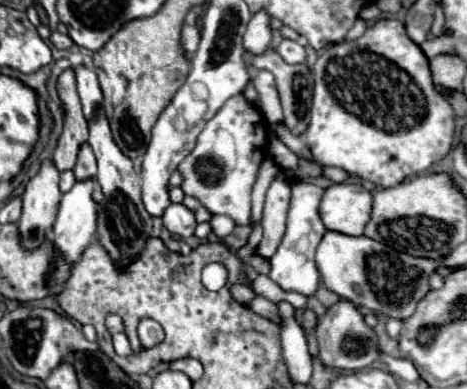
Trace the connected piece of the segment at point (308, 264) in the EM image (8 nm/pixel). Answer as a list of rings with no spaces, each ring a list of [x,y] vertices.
[[[294,182],[292,186],[292,198],[290,198],[290,208],[288,208],[288,222],[286,222],[286,234],[276,250],[276,254],[270,258],[272,270],[270,278],[286,292],[298,292],[304,296],[312,296],[318,290],[320,274],[314,262],[314,252],[326,234],[326,226],[320,220],[318,214],[318,204],[324,194],[324,188],[314,186],[310,182]]]

